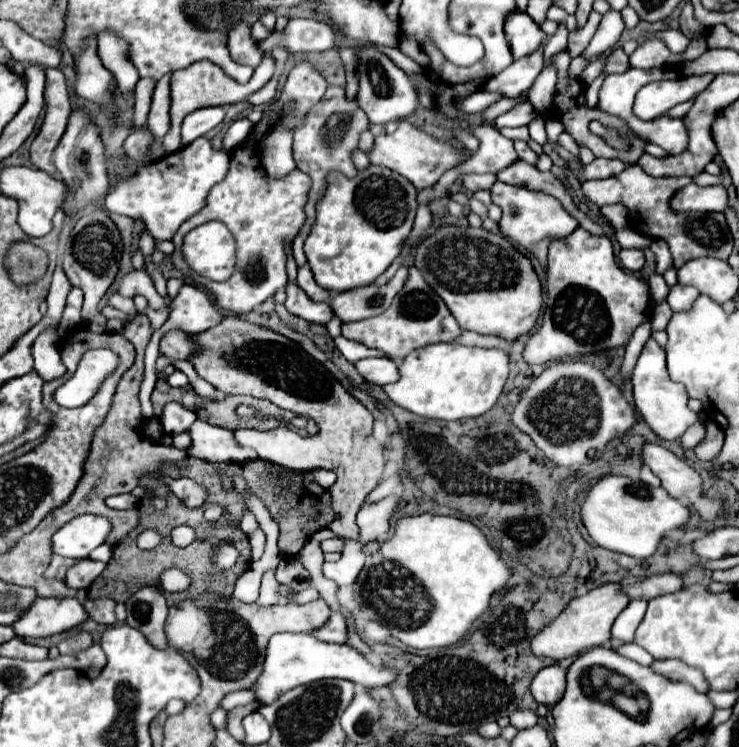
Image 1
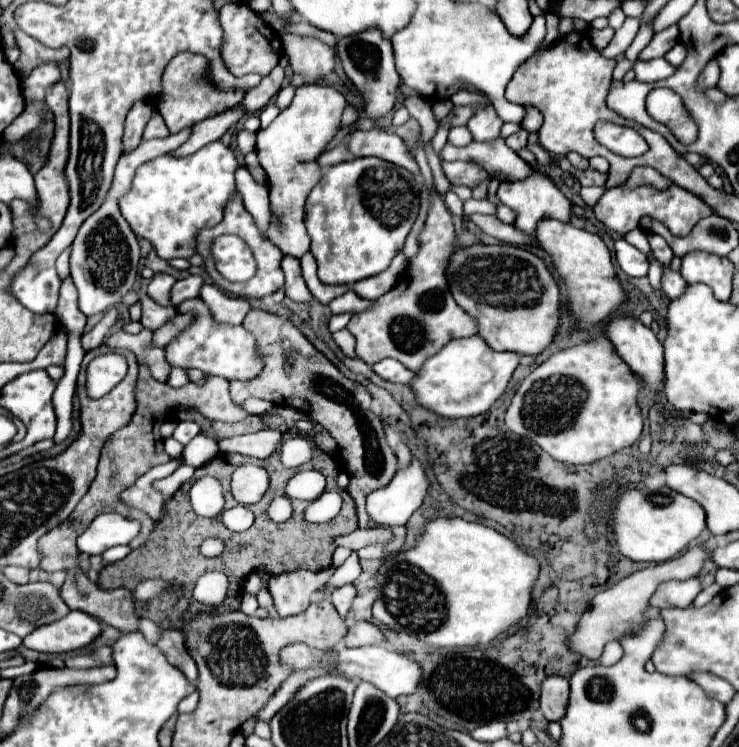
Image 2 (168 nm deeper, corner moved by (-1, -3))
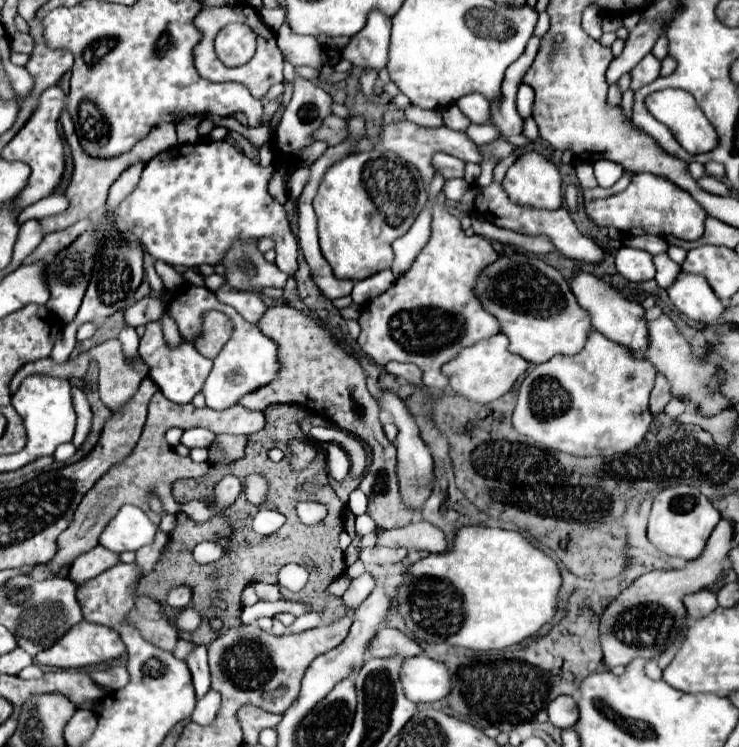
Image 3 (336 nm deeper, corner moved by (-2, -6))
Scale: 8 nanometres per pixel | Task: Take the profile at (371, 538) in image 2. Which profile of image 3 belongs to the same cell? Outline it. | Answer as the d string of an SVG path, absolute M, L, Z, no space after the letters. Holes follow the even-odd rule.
M413 520L409 526L397 528L397 530L385 530L379 536L381 546L393 546L393 548L413 548L413 550L425 550L425 552L445 552L449 550L447 536L427 520Z

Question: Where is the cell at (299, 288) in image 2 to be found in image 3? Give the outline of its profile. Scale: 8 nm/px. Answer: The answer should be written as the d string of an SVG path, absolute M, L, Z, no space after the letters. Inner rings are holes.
M227 140L175 144L145 164L137 188L119 204L117 216L153 258L171 266L197 268L201 264L219 264L235 240L257 242L261 238L273 238L277 250L277 266L285 274L293 276L297 272L297 240L293 234L289 234L285 208L267 192L267 184L273 172L273 166L265 168L255 164Z

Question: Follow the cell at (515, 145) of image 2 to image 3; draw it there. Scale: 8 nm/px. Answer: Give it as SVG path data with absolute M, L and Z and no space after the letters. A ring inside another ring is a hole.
M533 36L525 48L525 52L521 54L519 60L515 60L509 68L507 74L503 78L501 84L501 98L491 102L491 124L497 126L497 130L503 136L513 136L513 134L521 134L521 116L517 112L517 88L521 84L521 78L525 76L525 70L529 70L529 64L533 64L535 56L537 56L540 47L541 38Z

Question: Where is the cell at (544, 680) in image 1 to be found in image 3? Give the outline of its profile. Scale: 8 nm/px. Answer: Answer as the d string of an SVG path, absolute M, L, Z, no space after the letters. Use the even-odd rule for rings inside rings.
M559 696L549 704L549 720L557 728L563 730L575 726L577 718L579 718L579 710L571 696Z

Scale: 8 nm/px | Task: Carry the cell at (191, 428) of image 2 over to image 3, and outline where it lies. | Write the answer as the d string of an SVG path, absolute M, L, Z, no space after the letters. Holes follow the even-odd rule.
M191 428L191 430L183 432L181 442L189 448L209 448L213 444L213 438L215 438L215 434L207 428Z

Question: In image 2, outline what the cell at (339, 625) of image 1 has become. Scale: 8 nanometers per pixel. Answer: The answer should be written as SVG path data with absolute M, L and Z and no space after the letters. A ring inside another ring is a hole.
M358 621L354 627L348 629L344 639L346 639L346 643L356 643L356 645L346 645L346 647L362 647L362 645L382 643L384 635L376 625L366 623L366 621Z

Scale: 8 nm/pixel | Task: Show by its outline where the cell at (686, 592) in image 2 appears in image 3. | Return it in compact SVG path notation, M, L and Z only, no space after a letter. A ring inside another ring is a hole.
M699 590L695 594L685 596L685 606L691 618L703 618L705 614L711 614L719 604L717 604L717 594L713 590Z

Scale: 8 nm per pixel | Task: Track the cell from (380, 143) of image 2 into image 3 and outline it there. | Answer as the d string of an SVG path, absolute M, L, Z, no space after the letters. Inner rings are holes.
M337 116L325 118L325 122L313 132L313 140L323 140L329 146L335 146L347 138L347 122Z

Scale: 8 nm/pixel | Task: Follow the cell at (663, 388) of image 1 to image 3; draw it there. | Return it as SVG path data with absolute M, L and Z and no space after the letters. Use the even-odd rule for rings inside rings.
M577 272L577 274L573 274L569 278L569 288L575 294L575 298L579 300L579 304L585 310L589 310L595 330L599 330L609 340L627 346L629 350L633 350L633 354L637 358L643 358L643 354L645 354L645 350L649 346L647 326L645 326L647 322L645 322L645 316L643 316L643 306L639 306L637 302L625 298L619 288L603 282L599 276L589 274L589 272Z

